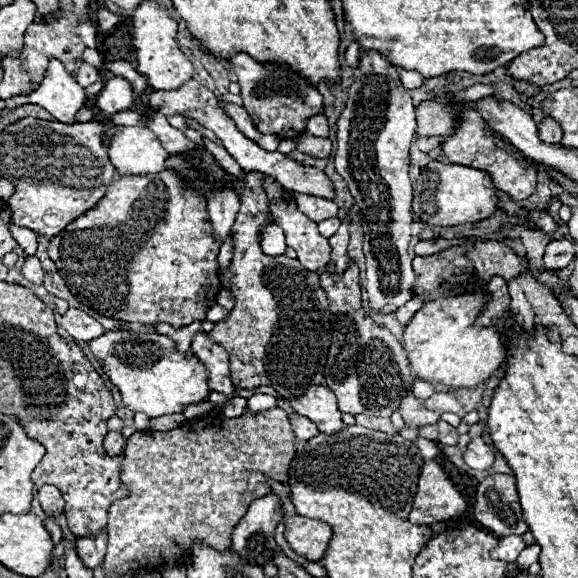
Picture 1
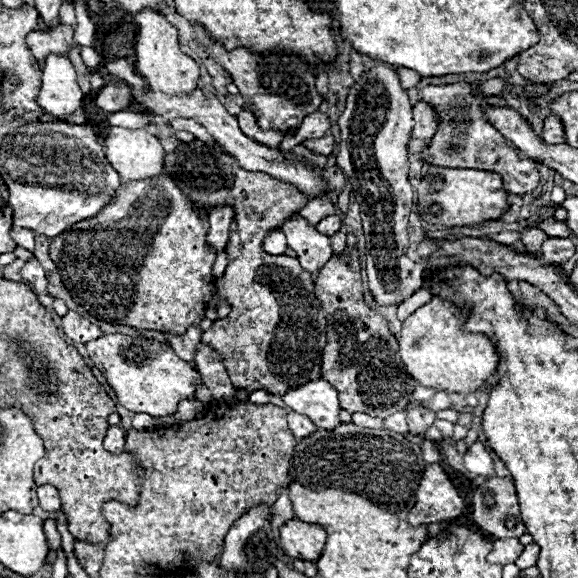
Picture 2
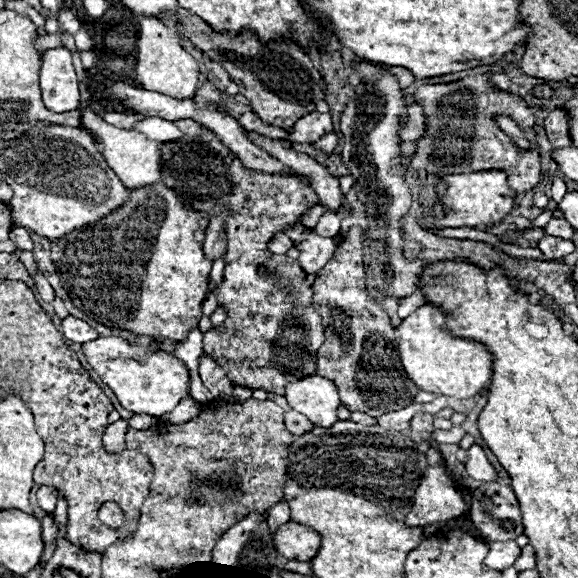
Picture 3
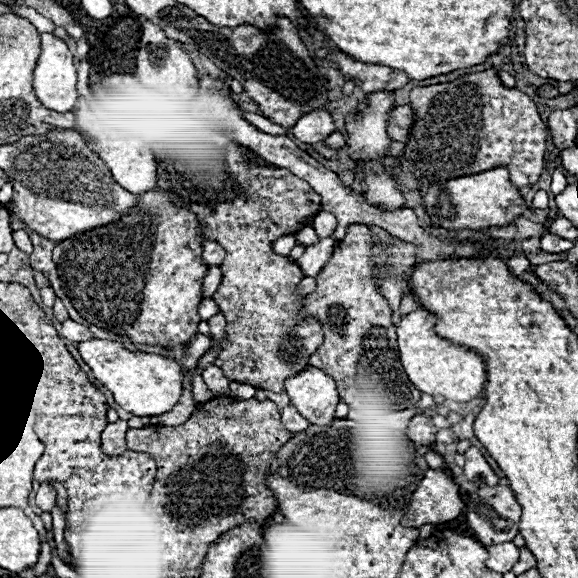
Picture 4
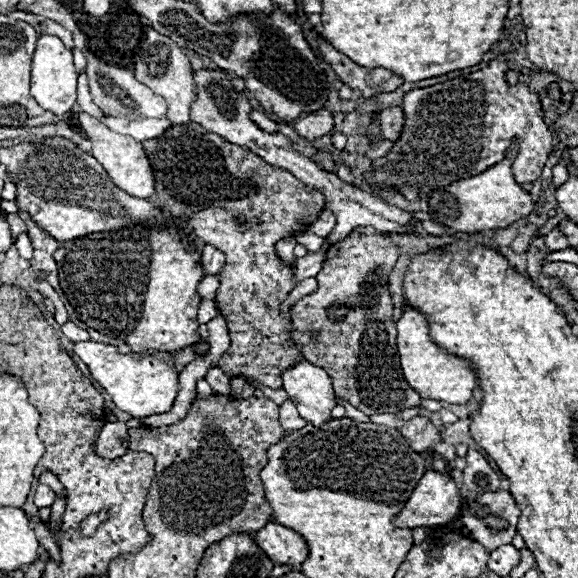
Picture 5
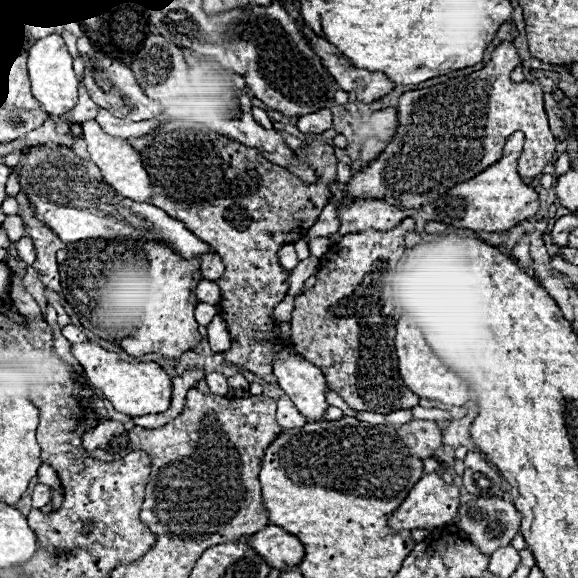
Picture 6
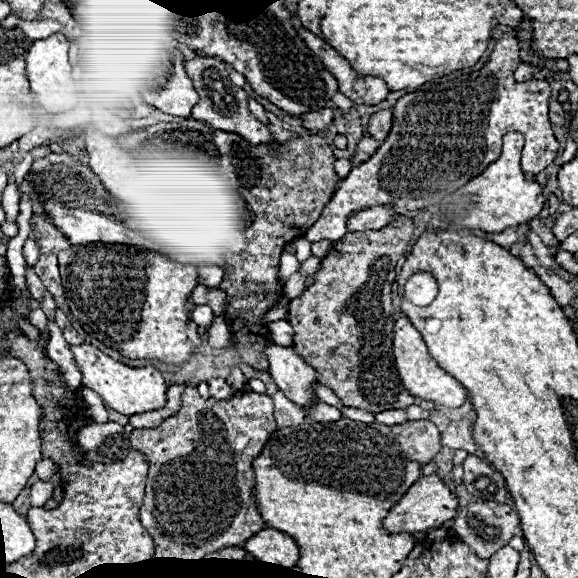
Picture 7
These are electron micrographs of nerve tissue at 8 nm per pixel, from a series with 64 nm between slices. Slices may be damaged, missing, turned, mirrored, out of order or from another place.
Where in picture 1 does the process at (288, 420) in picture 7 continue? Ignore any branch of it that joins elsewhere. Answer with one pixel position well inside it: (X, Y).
(304, 429)

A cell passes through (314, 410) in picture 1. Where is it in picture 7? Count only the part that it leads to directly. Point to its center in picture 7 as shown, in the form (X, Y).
(294, 378)

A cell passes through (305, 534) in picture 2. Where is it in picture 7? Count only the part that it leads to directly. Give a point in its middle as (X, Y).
(278, 551)

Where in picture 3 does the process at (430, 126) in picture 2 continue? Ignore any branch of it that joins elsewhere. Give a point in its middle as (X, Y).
(414, 129)

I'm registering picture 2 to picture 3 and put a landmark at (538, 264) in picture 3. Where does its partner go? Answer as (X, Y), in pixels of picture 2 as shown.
(538, 264)

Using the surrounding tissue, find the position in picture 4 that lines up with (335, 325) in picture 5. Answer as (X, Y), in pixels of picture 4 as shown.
(335, 325)

